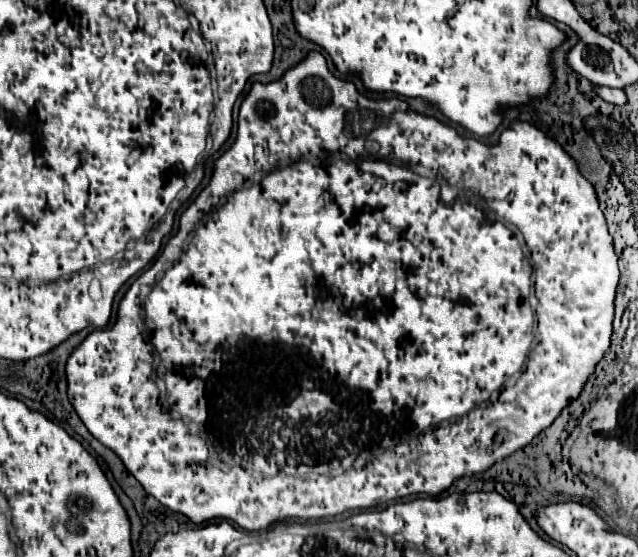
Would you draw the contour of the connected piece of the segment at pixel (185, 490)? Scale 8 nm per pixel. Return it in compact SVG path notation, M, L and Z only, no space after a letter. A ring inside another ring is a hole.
M309 52L309 54L307 54L307 56L305 56L305 58L303 58L303 60L301 60L301 62L299 62L299 64L295 64L295 66L293 66L293 68L289 68L289 70L287 70L287 72L285 72L285 74L283 74L283 78L281 78L281 80L275 80L275 82L267 82L267 84L261 84L261 82L253 82L253 86L251 86L251 90L249 90L249 92L247 92L247 96L245 96L245 98L243 98L243 102L241 102L241 108L239 108L239 126L237 126L237 138L235 138L235 142L233 142L233 146L231 146L231 148L229 148L229 150L227 150L227 152L225 152L225 154L223 154L223 156L221 156L221 158L217 158L217 160L215 160L215 162L213 162L213 176L211 176L211 182L209 182L209 186L207 186L207 188L205 188L205 190L203 190L203 192L201 192L201 196L199 196L199 198L197 198L197 200L195 200L195 202L199 202L199 204L203 204L203 202L207 202L207 204L211 204L211 208L207 208L207 210L205 210L205 212L203 212L203 210L197 210L197 209L196 209L196 208L193 208L193 209L191 209L191 207L188 207L188 208L187 208L187 210L185 210L185 211L184 211L184 212L183 212L183 213L182 213L182 215L181 215L181 218L180 218L180 223L179 223L179 229L178 229L178 231L177 231L177 233L176 233L176 234L173 234L173 235L172 235L172 236L171 236L171 238L170 238L170 239L169 239L169 241L168 241L168 242L167 242L167 244L166 244L166 245L165 245L165 246L164 246L164 249L163 249L163 251L162 251L162 253L161 253L161 254L160 254L160 256L159 256L159 257L158 257L158 258L157 258L157 259L156 259L156 260L155 260L155 261L154 261L154 263L153 263L153 264L152 264L152 265L153 265L153 266L151 266L151 267L150 267L150 268L148 268L148 269L147 269L147 270L145 270L145 271L144 271L144 272L143 272L143 273L142 273L142 274L141 274L141 275L140 275L140 276L139 276L139 277L138 277L138 278L137 278L137 279L136 279L136 280L135 280L135 281L134 281L134 282L133 282L133 284L132 284L132 285L131 285L131 286L130 286L130 288L129 288L129 290L128 290L128 291L127 291L127 292L126 292L126 294L125 294L125 295L124 295L124 297L123 297L123 298L122 298L122 299L121 299L121 301L120 301L120 304L119 304L119 310L118 310L118 314L117 314L117 320L115 320L115 324L113 324L113 326L111 326L111 328L109 328L109 330L95 330L95 332L89 332L89 334L87 334L87 338L85 338L85 340L83 340L83 342L81 342L81 344L79 344L79 346L77 346L77 348L75 348L75 350L73 350L73 354L71 354L71 356L69 356L69 360L67 360L67 366L65 366L65 374L67 374L67 382L69 382L69 400L71 400L71 404L73 404L73 408L75 408L75 412L77 412L77 414L79 414L79 418L81 418L81 422L83 422L83 424L85 424L85 426L87 426L87 430L89 430L89 432L91 432L91 434L93 434L93 436L95 436L95 438L97 438L97 440L99 440L99 442L101 442L101 444L103 444L103 446L107 446L107 448L111 448L111 450L113 450L113 452L115 452L115 454L117 454L117 456L119 456L119 458L121 458L121 462L123 462L123 464L125 464L125 468L127 468L127 470L129 470L129 472L131 472L131 474L133 474L133 476L135 476L135 478L137 478L137 480L139 480L139 484L141 484L141 486L143 486L143 488L145 488L145 490L147 490L147 492L149 492L149 494L151 494L151 496L155 496L155 498L157 498L157 500L159 500L159 502L163 502L163 504L165 504L165 506L167 506L167 508L171 508L171 510L173 510L173 512L181 512L181 514L185 514L185 516L187 516L187 518L189 518L189 520L191 520L191 522L195 522L195 524L201 524L201 522L205 522L205 520L211 520L211 518L225 518L225 520L231 520L231 522L235 522L235 524L236 524L236 525L237 525L237 526L238 526L238 527L240 527L240 528L241 528L241 529L245 529L245 530L246 530L246 531L248 531L248 532L252 532L252 531L262 531L262 530L265 530L265 529L266 529L266 528L267 528L267 527L268 527L268 528L269 528L269 527L270 527L270 526L271 526L271 524L273 524L273 523L274 523L274 522L276 522L276 521L278 521L278 520L281 520L281 521L284 521L284 520L295 520L295 519L298 519L298 520L300 520L300 521L303 521L303 522L305 522L305 521L318 521L318 520L321 520L321 519L323 519L323 518L324 518L324 519L325 519L325 518L329 518L329 517L336 517L336 516L338 516L338 515L340 515L340 514L341 514L341 512L345 512L345 510L359 510L359 508L375 508L375 506L379 506L379 504L387 504L387 502L391 502L391 500L401 500L401 498L407 498L407 496L411 496L411 494L421 494L421 492L425 492L425 494L429 494L429 496L437 496L437 494L441 494L441 492L445 492L445 490L447 490L447 488L449 488L449 486L451 486L451 484L453 484L453 482L455 482L455 480L457 480L457 478L461 478L461 476L467 476L467 474L477 474L477 472L485 472L485 470L489 470L489 468L491 468L491 466L493 466L493 464L495 464L495 462L499 462L499 460L503 460L503 458L507 458L507 456L511 456L511 454L513 454L513 452L517 452L517 450L523 450L523 448L525 448L525 446L527 446L527 444L531 444L531 440L533 440L533 438L535 438L535 436L537 436L537 434L539 434L539 432L543 432L543 430L545 430L545 428L549 428L549 426L551 426L551 424L553 424L553 420L555 420L555 418L557 418L557 416L559 416L559 414L561 414L561 412L563 412L563 410L565 410L565 408L567 408L567 406L569 406L569 404L571 404L571 402L573 402L573 400L577 400L577 398L579 398L579 396L581 396L581 392L583 392L583 388L585 388L585 384L587 384L587 380L589 380L589 376L591 376L591 374L593 374L593 372L595 372L595 366L597 366L597 364L599 364L599 362L601 362L601 360L603 360L603 356L605 356L605 352L607 352L607 350L609 350L609 346L611 346L611 334L613 334L613 314L615 314L615 304L613 304L613 302L615 302L615 294L617 294L617 288L619 288L619 280L621 280L621 272L619 272L619 256L617 256L617 252L615 252L615 248L613 248L613 238L611 238L611 234L609 234L609 230L607 230L607 220L605 220L605 216L603 216L603 210L601 210L601 208L599 208L599 198L597 198L597 196L595 196L595 186L591 186L591 184L589 184L589 180L587 180L587 178L585 178L585 176L581 176L581 172L579 172L579 164L575 164L575 160L571 160L571 156L567 156L567 152L565 152L565 150L563 150L563 146L561 146L561 144L555 144L555 140L551 140L551 136L547 136L547 132L539 132L539 128L535 128L535 126L533 126L533 124L527 124L527 122L523 122L523 120L513 120L513 122L511 122L511 124L509 124L509 130L505 130L505 132L503 132L503 136L499 136L499 142L497 142L497 144L483 144L483 142L479 142L479 140L475 140L475 144L471 144L471 142L469 142L469 138L463 138L463 136L461 136L461 134L459 134L459 132L457 132L457 130L455 130L455 128L453 128L453 126L449 126L449 124L445 124L445 122L441 122L441 120L437 120L437 118L435 118L435 116L425 116L425 114L417 114L417 112L413 112L413 110L409 110L409 106L407 106L407 102L403 102L403 100L395 100L395 98L369 98L369 96L363 96L363 94L361 94L361 92L359 92L359 90L357 90L357 88L355 88L355 84L353 84L353 82L349 82L349 80L339 80L339 78L335 78L335 76L333 76L333 74L331 74L331 70L329 70L329 66L327 66L327 62L325 62L325 58L323 58L323 54L321 54L321 52ZM315 158L321 158L321 162L319 162L319 164L317 164L317 162L315 162ZM407 162L411 162L411 164L413 164L413 166L425 166L425 168L429 168L429 170L431 170L431 172L433 172L433 176L421 176L421 174L419 174L419 172L417 172L417 170L415 170L415 168L413 168L413 166L411 166L411 164L407 164ZM202 217L203 217L203 224L199 224L199 228L195 228L195 234L193 234L193 238L191 238L191 240L189 240L189 244L187 244L187 248L185 248L185 250L183 250L183 246L177 246L177 244L181 244L181 242L179 242L179 240L183 240L183 243L185 243L185 241L186 241L186 239L187 239L187 238L188 238L188 235L189 235L189 232L191 232L191 231L192 231L192 230L193 230L193 229L194 229L194 227L195 227L195 226L196 226L196 225L197 225L197 224L198 224L198 223L199 223L199 222L200 222L200 220L201 220L201 219L202 219ZM503 222L509 222L509 224L515 224L515 226L517 226L517 228L519 228L519 230L521 230L521 234L523 234L523 238L525 238L525 244L527 244L527 248L529 248L529 252L531 252L531 258L533 258L533 264L535 264L535 270L533 270L533 268L531 268L531 262L529 262L529 260L527 260L527 256L525 256L525 254L523 254L523 248L521 248L521 244L519 244L519 240L517 240L517 236L515 236L515 234L513 234L513 232L511 232L511 230L509 230L509 228L507 228L507 226L505 226L505 224L503 224ZM163 271L164 271L164 272L165 272L165 274L163 274L163 280L159 280L159 284L155 284L155 282L156 282L156 276L157 276L157 274L158 274L158 273L159 273L159 272L163 272ZM533 274L535 274L535 294L537 294L537 298L539 298L539 306L537 306L537 332L535 332L535 336L533 336L533 324L535 324L535 314L533 314L533 310L531 310L531 306L529 306L529 294L531 294L531 288L533 288L533 280L531 280L531 276L533 276ZM141 283L149 283L149 286L153 286L153 288L151 288L151 292L149 292L149 296L147 296L147 298L145 298L145 300L143 300L143 310L145 310L145 334L147 334L147 340L144 340L144 339L143 339L143 334L144 334L144 321L143 321L143 316L141 316L141 314L143 314L143 312L142 312L142 304L141 304L141 302L140 302L140 300L139 300L139 297L138 297L138 296L139 296L139 293L140 293L140 287L141 287ZM321 294L327 294L327 302L323 302L323 298L321 298ZM152 344L153 344L153 346L155 346L155 350L157 350L157 354L159 354L159 358L161 358L161 364L163 364L163 366L169 366L169 370L171 370L171 372L167 372L167 374L165 374L165 372L163 372L163 378L165 378L165 384L167 384L167 406L169 406L169 408L171 408L171 410L173 410L173 412L177 412L177 414L173 414L173 412L165 412L165 410L163 410L163 408L161 408L161 404L159 404L159 390L157 390L157 385L156 385L156 382L155 382L155 378L156 378L156 371L155 371L155 370L153 370L153 354L154 354L154 353L153 353L153 346L152 346ZM521 372L523 372L523 376L521 376L521 378L519 378L519 382L517 382L517 384L515 384L515 386L513 386L513 388L509 388L509 390L507 390L507 388L505 388L505 382L507 382L507 380L509 380L509 378L513 378L513 376L515 376L515 374L521 374ZM495 392L497 392L497 394L499 394L499 400L495 400L495 402L493 402L493 410L489 410L489 408L491 408L491 398L493 398L493 394L495 394ZM187 424L195 424L195 430L189 430L189 426L187 426ZM229 466L233 466L233 468L231 468L231 476L235 476L235 480L239 480L239 484L229 484L229 482L231 482L231 476L229 476Z

